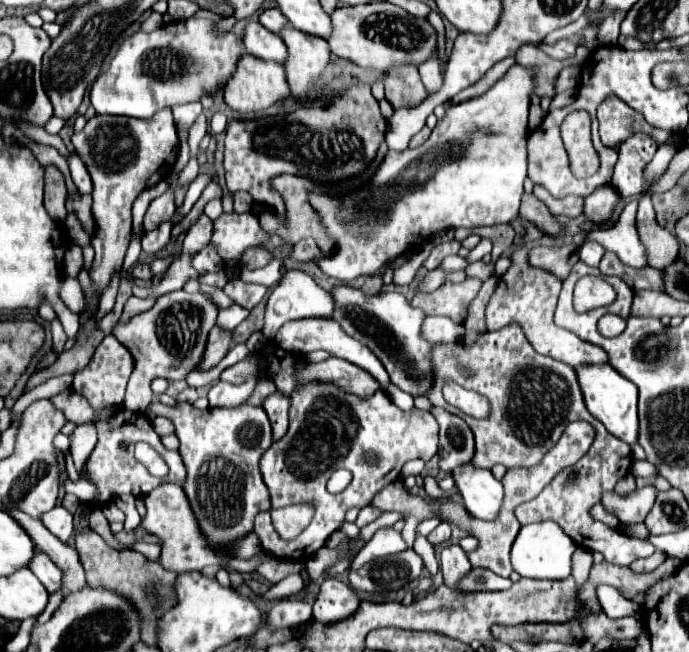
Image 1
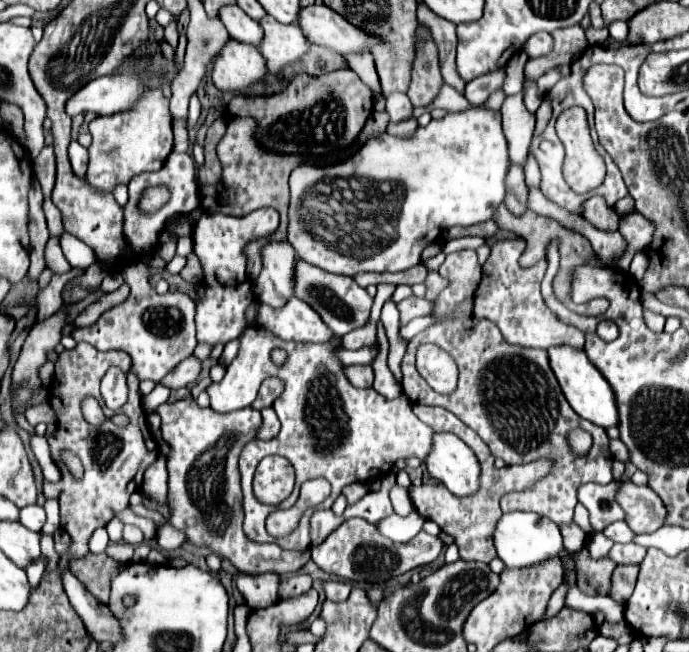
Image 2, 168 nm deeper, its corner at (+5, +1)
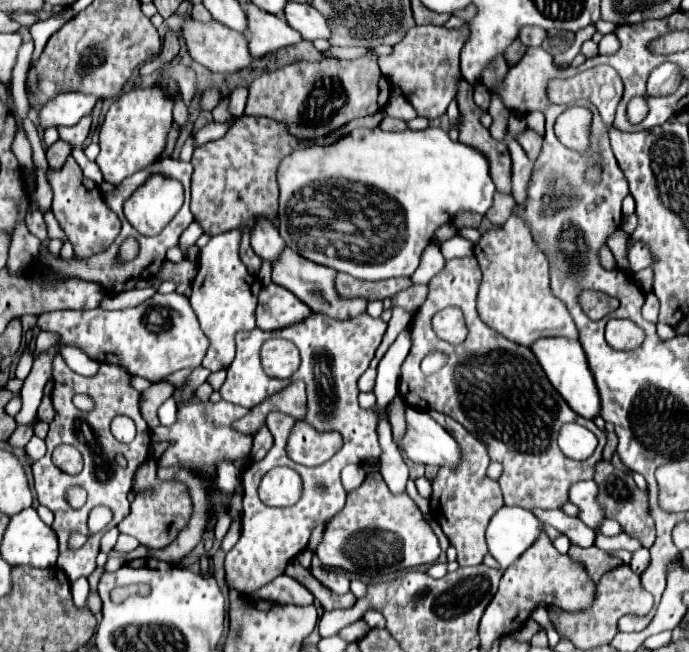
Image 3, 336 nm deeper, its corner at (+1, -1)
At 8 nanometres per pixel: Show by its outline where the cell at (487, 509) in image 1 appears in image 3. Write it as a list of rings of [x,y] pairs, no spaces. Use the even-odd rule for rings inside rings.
[[[407,406],[407,432],[401,440],[407,456],[417,464],[431,464],[437,468],[457,468],[463,460],[455,438],[443,430],[425,410]]]

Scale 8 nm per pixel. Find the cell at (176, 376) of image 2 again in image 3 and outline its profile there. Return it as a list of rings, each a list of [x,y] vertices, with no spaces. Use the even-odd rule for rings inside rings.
[[[157,382],[157,384],[151,384],[149,390],[143,392],[143,400],[141,400],[141,412],[143,412],[143,418],[145,422],[149,424],[149,428],[157,428],[159,426],[159,420],[155,420],[157,416],[157,408],[167,400],[171,398],[175,392],[175,386],[171,382]]]

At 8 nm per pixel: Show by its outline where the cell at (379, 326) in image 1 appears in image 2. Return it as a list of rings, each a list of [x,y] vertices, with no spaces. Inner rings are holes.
[[[297,258],[297,264],[295,264],[295,296],[301,298],[303,302],[307,302],[315,312],[319,312],[321,320],[337,336],[345,336],[347,332],[363,326],[369,320],[369,312],[373,306],[373,300],[367,294],[367,290],[357,286],[357,282],[353,278],[341,276],[341,274],[331,274],[323,268],[311,266],[309,262],[303,262],[301,258]]]

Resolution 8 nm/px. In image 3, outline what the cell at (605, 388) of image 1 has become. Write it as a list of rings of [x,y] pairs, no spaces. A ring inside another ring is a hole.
[[[549,338],[549,340],[539,340],[531,346],[533,354],[537,356],[539,364],[543,366],[547,378],[555,386],[555,390],[565,398],[565,402],[573,408],[583,418],[595,420],[601,416],[601,396],[595,384],[595,378],[589,370],[589,364],[585,360],[585,352],[577,340],[563,340],[563,338]]]

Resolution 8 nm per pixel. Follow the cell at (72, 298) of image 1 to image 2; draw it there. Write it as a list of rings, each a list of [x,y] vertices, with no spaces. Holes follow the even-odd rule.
[[[49,236],[49,240],[47,240],[45,262],[47,262],[47,266],[49,266],[53,272],[67,272],[67,270],[71,270],[69,262],[65,260],[65,256],[63,256],[63,252],[61,252],[59,238],[55,238],[55,236]]]

